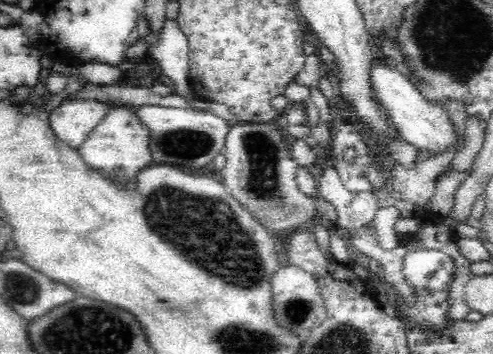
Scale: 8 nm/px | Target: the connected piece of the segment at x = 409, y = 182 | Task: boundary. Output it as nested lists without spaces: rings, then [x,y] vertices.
[[[452,148],[450,152],[444,152],[444,155],[428,156],[413,169],[404,169],[398,165],[396,177],[401,186],[405,186],[405,196],[416,205],[426,204],[440,172],[450,164],[457,150],[458,148]]]

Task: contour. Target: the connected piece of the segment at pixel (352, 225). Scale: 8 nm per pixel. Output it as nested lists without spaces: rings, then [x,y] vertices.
[[[334,167],[323,170],[316,180],[317,194],[330,202],[337,210],[337,221],[332,226],[348,232],[350,241],[358,236],[359,230],[373,220],[376,204],[372,192],[352,192],[343,187]]]

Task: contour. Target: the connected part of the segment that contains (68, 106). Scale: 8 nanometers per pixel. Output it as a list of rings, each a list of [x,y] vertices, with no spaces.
[[[64,98],[48,114],[48,126],[58,140],[77,149],[113,107],[96,98]]]

